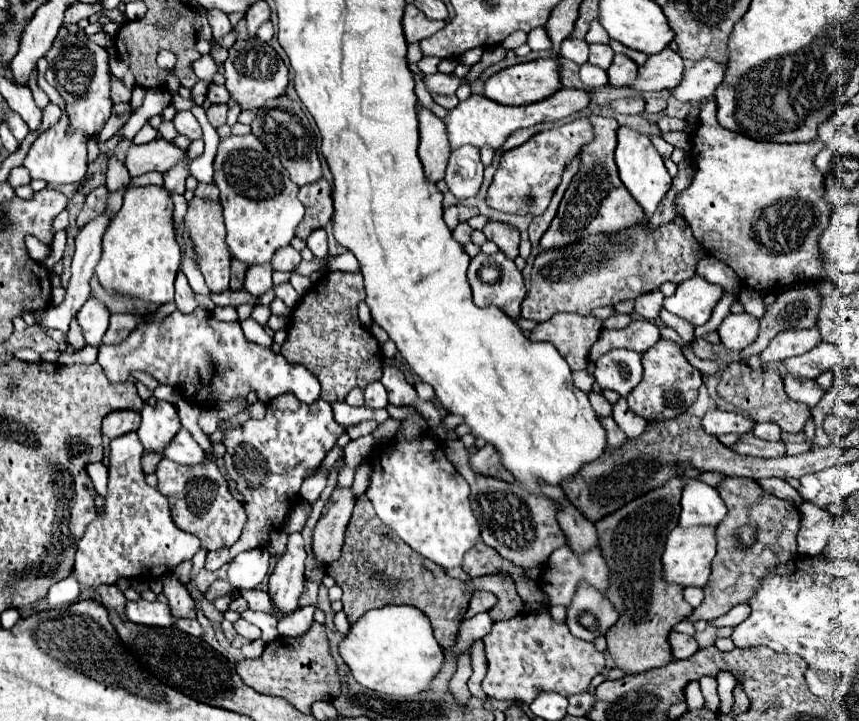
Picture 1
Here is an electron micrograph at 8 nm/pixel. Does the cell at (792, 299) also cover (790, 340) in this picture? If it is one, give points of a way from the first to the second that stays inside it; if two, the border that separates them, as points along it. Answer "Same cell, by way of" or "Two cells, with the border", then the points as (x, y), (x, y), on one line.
Two cells, with the border (759, 354), (762, 354), (762, 351), (768, 347), (772, 339), (775, 339), (776, 335), (779, 335), (782, 331), (808, 330), (815, 327)

